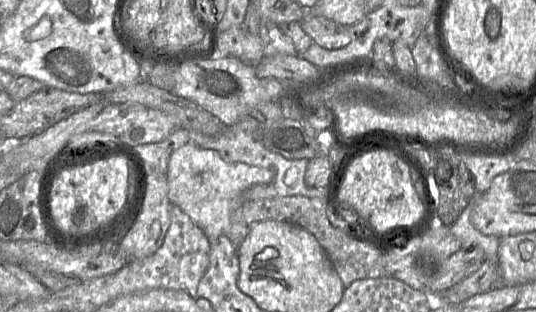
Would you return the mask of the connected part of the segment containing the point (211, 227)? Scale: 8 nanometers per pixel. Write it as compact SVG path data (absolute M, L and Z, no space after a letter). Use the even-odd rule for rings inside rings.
M187 143L174 151L168 163L168 196L170 202L183 210L208 236L225 235L231 216L243 202L243 192L251 186L269 183L274 171L269 168L229 163L217 151Z

